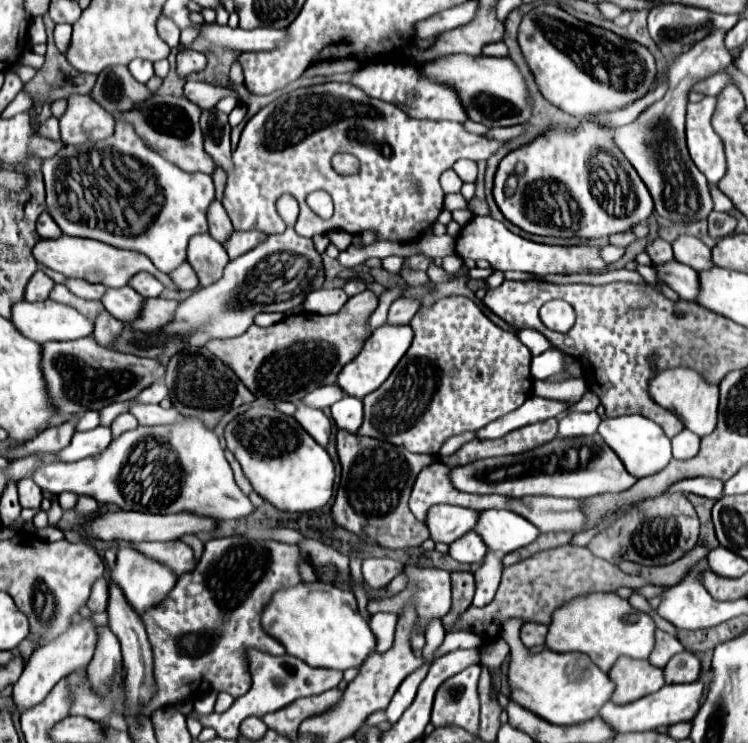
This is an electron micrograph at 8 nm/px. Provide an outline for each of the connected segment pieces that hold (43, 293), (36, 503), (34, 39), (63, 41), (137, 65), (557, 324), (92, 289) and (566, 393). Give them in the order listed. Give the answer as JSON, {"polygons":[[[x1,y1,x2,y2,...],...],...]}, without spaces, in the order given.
{"polygons":[[[37,270,35,276,27,284,27,298,25,300,29,300,29,302,47,300,49,294,51,294,51,290,53,290,53,286,55,286,55,282,47,274,43,274,41,270]],[[19,480,19,504,23,508,39,508,43,500,41,488,33,480]],[[33,18,33,24,29,28,29,42,35,44,45,44,45,26,41,22,41,18]],[[57,24,55,26,55,44,61,52,67,50,69,40,71,40,71,26,69,24]],[[133,60,131,64,129,64,129,70,131,70,131,74,135,76,135,80,139,80,139,82,147,82,151,76,153,76,153,62,149,62,149,60]],[[553,300,553,302,547,302,543,308,541,308,541,320,547,328,551,330,559,330,559,332,565,332,573,326,575,322,575,312,573,308,563,302,563,300]],[[67,278,65,286,75,294,75,296,81,296,81,298,87,298,87,300,99,300,103,296,103,284,91,284,87,280,79,280,79,278]],[[565,378,565,380,557,380,557,382,535,380,537,396,551,398,551,400,567,400,569,404,575,404,577,400,581,400,585,390,587,390,587,384,583,378]]]}

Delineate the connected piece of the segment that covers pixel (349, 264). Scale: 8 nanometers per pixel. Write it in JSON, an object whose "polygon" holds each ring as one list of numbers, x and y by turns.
{"polygon":[[365,246,365,248,347,248,347,250,343,250,341,254,339,254,339,264,341,266,345,266,345,268,353,268,353,266,357,266,357,264,361,264,361,262,365,262,367,258,369,258,369,246]]}

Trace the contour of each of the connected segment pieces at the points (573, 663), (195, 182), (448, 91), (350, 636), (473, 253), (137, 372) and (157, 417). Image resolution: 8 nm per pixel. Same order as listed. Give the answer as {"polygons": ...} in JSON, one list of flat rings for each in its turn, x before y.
{"polygons":[[[509,618,503,622,501,638,511,646,511,664,509,664,509,686,511,698,519,702,523,708,533,710,543,720,551,724,571,726,585,720,591,720,599,714,601,706,611,700,615,692,615,684,611,678,601,672,587,654,569,652,557,654,545,648,539,654,529,654,523,642,519,640,519,626,523,624,521,618]],[[117,122,115,134,99,144,65,146,59,156,43,160,43,176,47,190,47,212,67,236,101,240,115,248,135,250,145,254,161,272,169,274,187,262,187,242,195,234,205,234,207,206,215,198,213,180,209,174,189,174,161,158,145,146,129,124]],[[371,62,359,70,353,72,351,84,361,88,367,96,397,104,403,112,415,118,429,118,429,120,455,120,465,122,467,112,459,100,457,90,453,90,447,84,435,82,427,78,417,66,394,64,391,62]],[[313,582,313,584,299,584,299,588,287,588,279,590,271,604,263,610,263,630,275,636,285,648,287,654,307,662,313,668,331,668,331,670,349,670,349,668,359,668,367,656,375,650,377,638,369,628,367,618,363,618,357,610,357,600,351,590,339,590,331,582]],[[475,216,467,226,461,228,455,238,455,254,463,260,487,260,493,270,519,270,531,274,565,274,565,272,593,272,603,270,605,264,599,258,599,248,591,246,547,246,525,240,505,228,503,222,491,216]],[[93,336,71,342,47,342,43,344,43,372,47,372,47,384,55,404,63,408,63,414,101,410,113,402,125,402,139,392,159,382,165,376,167,366,159,360,123,356,119,352,101,348]],[[131,402,129,412,139,420,143,426,155,426,155,424,171,424,179,412,175,408,163,410,159,404,143,404,143,402]]]}

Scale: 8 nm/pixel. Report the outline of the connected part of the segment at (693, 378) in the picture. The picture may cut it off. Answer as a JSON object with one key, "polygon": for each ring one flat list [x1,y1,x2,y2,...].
{"polygon":[[671,368,667,372,657,372,655,380,651,380,651,398,657,404,669,406,683,422,683,426,697,436,707,436,717,426,717,404,719,404,719,388,715,384,707,384,695,370,691,368]]}

